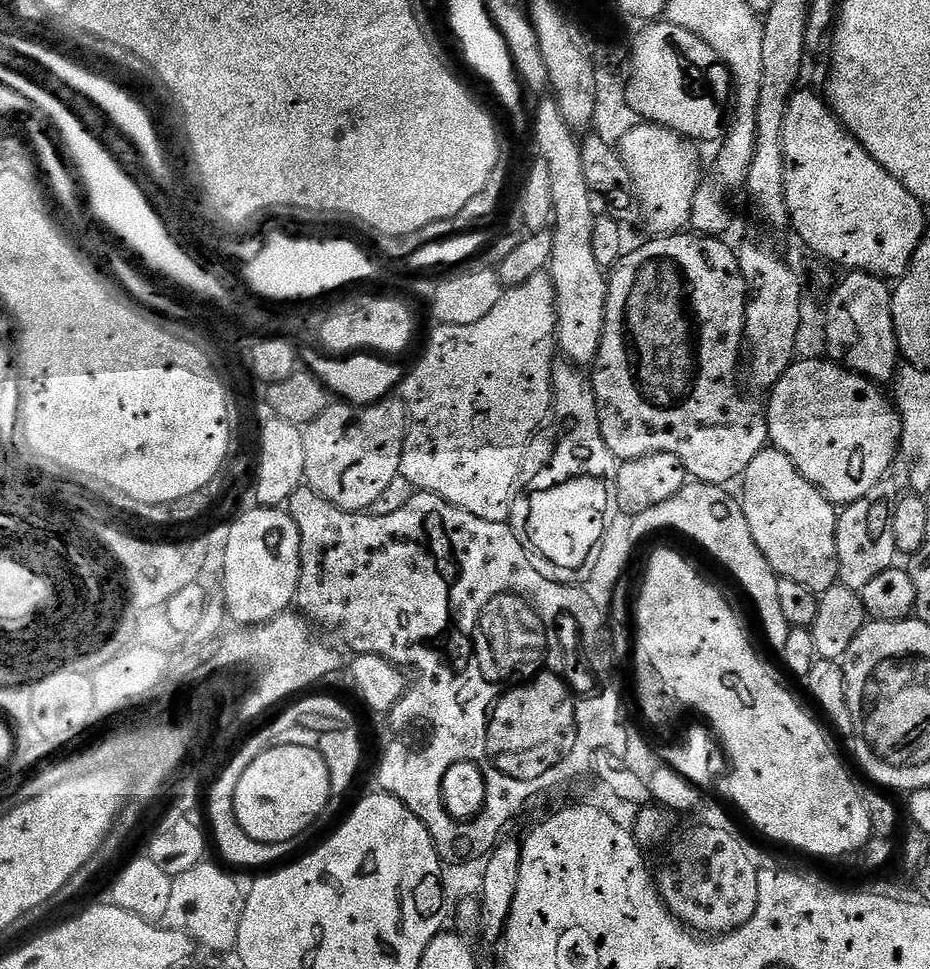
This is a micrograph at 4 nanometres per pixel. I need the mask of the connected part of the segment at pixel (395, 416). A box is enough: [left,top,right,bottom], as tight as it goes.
[303,398,408,512]

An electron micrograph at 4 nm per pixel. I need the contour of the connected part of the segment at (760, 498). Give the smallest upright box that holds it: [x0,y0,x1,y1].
[738,446,840,594]

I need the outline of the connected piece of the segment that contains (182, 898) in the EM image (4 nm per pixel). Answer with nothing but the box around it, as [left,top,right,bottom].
[163,862,244,953]

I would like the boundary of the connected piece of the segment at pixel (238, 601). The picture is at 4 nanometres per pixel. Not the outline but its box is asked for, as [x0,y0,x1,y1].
[222,507,300,625]

